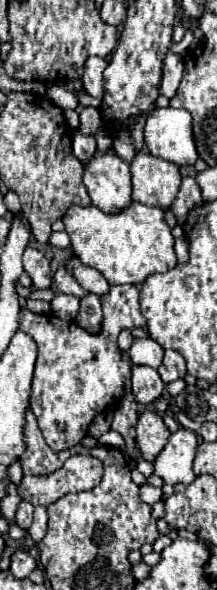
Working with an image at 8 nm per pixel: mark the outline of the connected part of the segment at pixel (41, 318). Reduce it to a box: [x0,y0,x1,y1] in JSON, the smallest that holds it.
[19,284,147,452]

